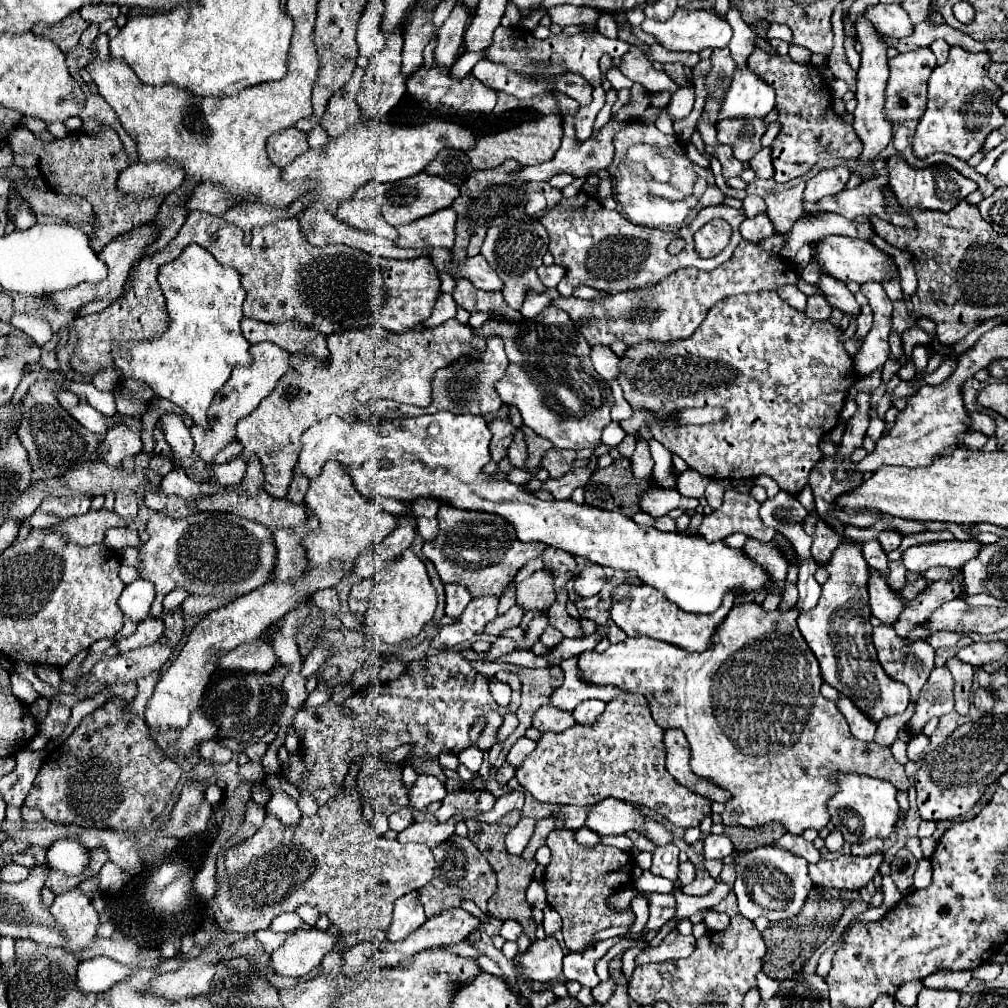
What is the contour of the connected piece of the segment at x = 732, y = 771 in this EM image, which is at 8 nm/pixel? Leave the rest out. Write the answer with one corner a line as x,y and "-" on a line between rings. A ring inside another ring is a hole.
755,602
735,604
721,626
717,626
711,646
701,654
689,654
649,636
633,636
611,644
603,654
595,650
583,652
577,660
579,680
643,694
657,726
663,730
681,730
691,744
691,766
695,774
711,778
733,796
721,814
725,826
755,828
777,820
789,834
801,836
807,828
821,830
829,822
827,802
837,792
837,784
827,784
829,776
865,774
887,780
897,790
909,790
909,778
889,748
875,742
869,742
869,746
857,742
849,734
849,726
837,706
821,696
819,686
823,680
819,662
797,628
797,616
797,608
767,612

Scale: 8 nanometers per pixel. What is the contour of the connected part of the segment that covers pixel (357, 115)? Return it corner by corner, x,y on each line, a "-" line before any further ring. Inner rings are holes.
355,68
353,70
353,78
341,88
337,90
331,100
329,100
329,106
327,106
327,112
325,112
325,118
321,120
321,126
329,132
331,138
337,138
341,136
345,130
357,126
357,124
365,124
367,118
361,116
363,112
359,110
357,106
357,100
355,96
359,94
359,84
361,84
361,74
363,74
365,68

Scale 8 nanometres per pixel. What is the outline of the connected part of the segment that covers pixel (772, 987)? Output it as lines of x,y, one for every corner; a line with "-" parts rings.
765,972
757,974
757,984
759,984
761,998
773,998
779,992
779,984
775,980
771,980
769,976
765,976

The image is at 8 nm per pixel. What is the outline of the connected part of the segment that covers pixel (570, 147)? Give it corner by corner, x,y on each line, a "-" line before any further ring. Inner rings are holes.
555,94
555,98
559,100
559,106
561,106
561,116
563,116
563,146
557,150
557,154
553,156
553,160
549,162
543,162
543,164
537,164
537,166
523,166
521,170
521,178
529,178
529,180
549,180
553,174
557,172
569,172
573,176
585,176
587,172
591,170
599,170
599,168
607,168
611,162
613,162
613,152
615,152
615,147
613,145
614,135
621,130
623,124
627,124
628,121
615,122
610,120
605,126
603,126
598,133
595,140
585,140
581,144
575,142
575,110
579,108
577,102
565,98
563,94

